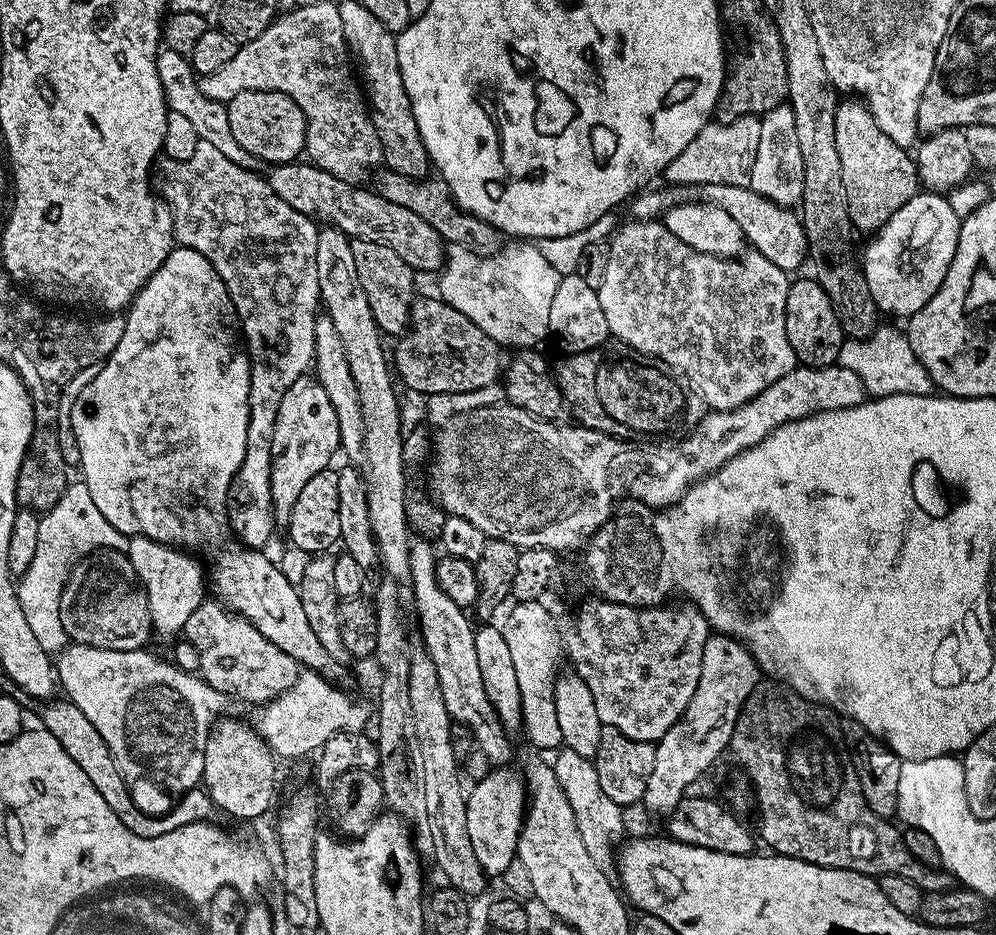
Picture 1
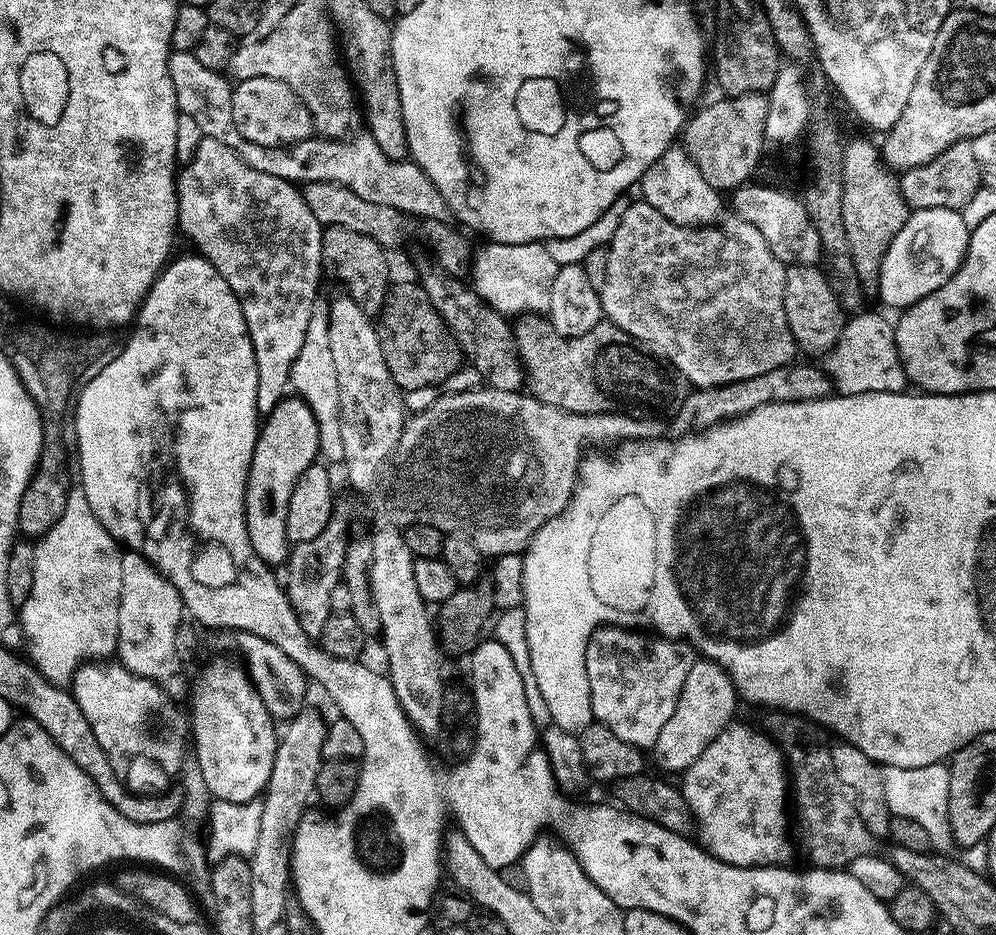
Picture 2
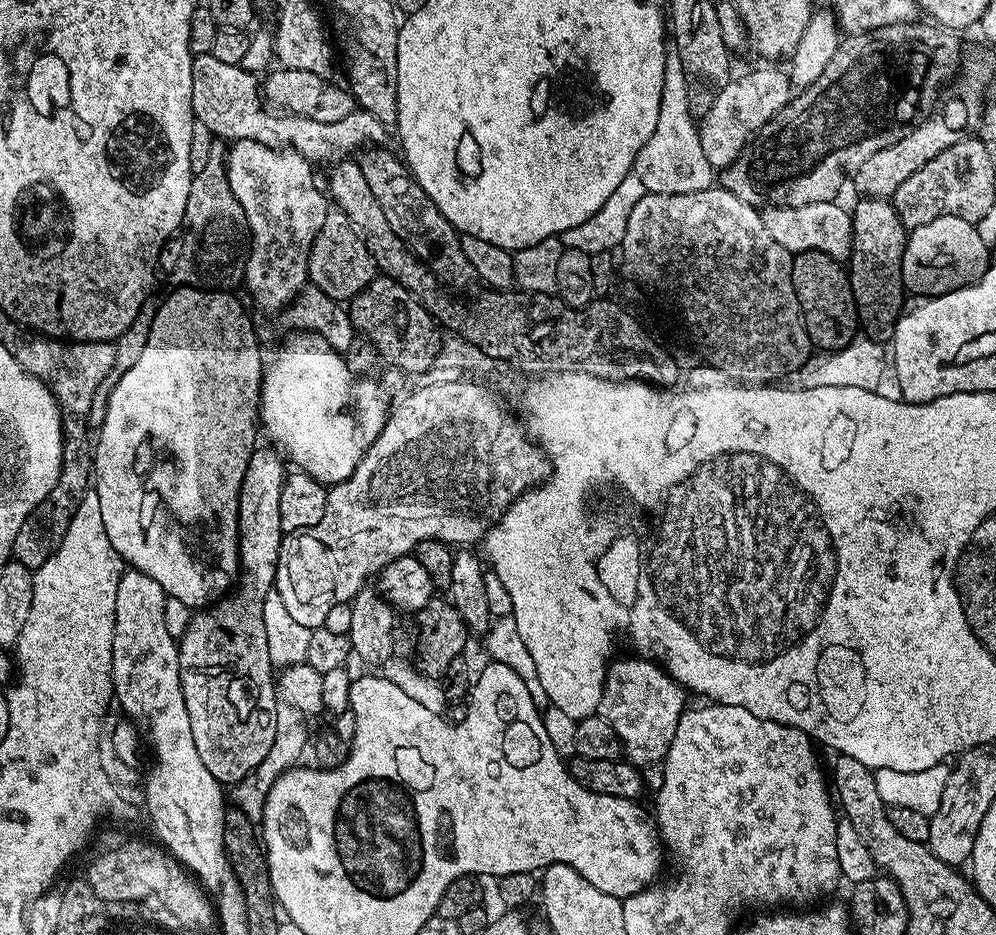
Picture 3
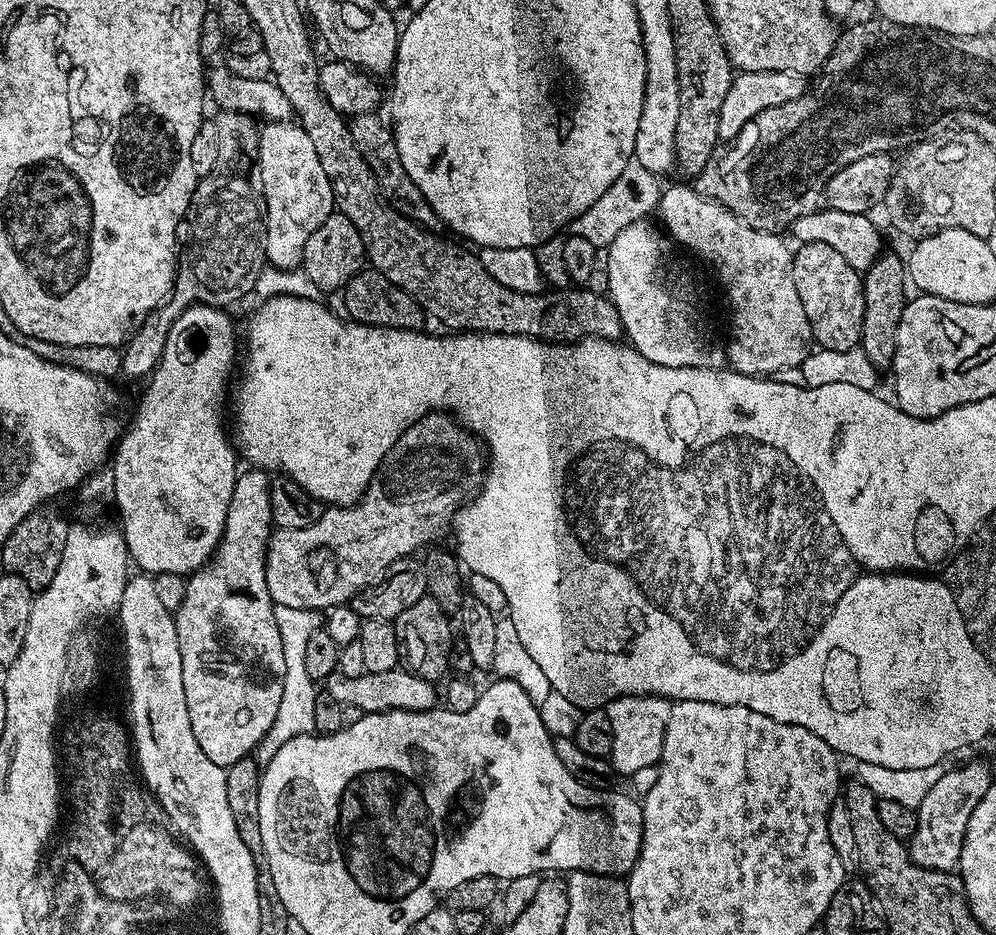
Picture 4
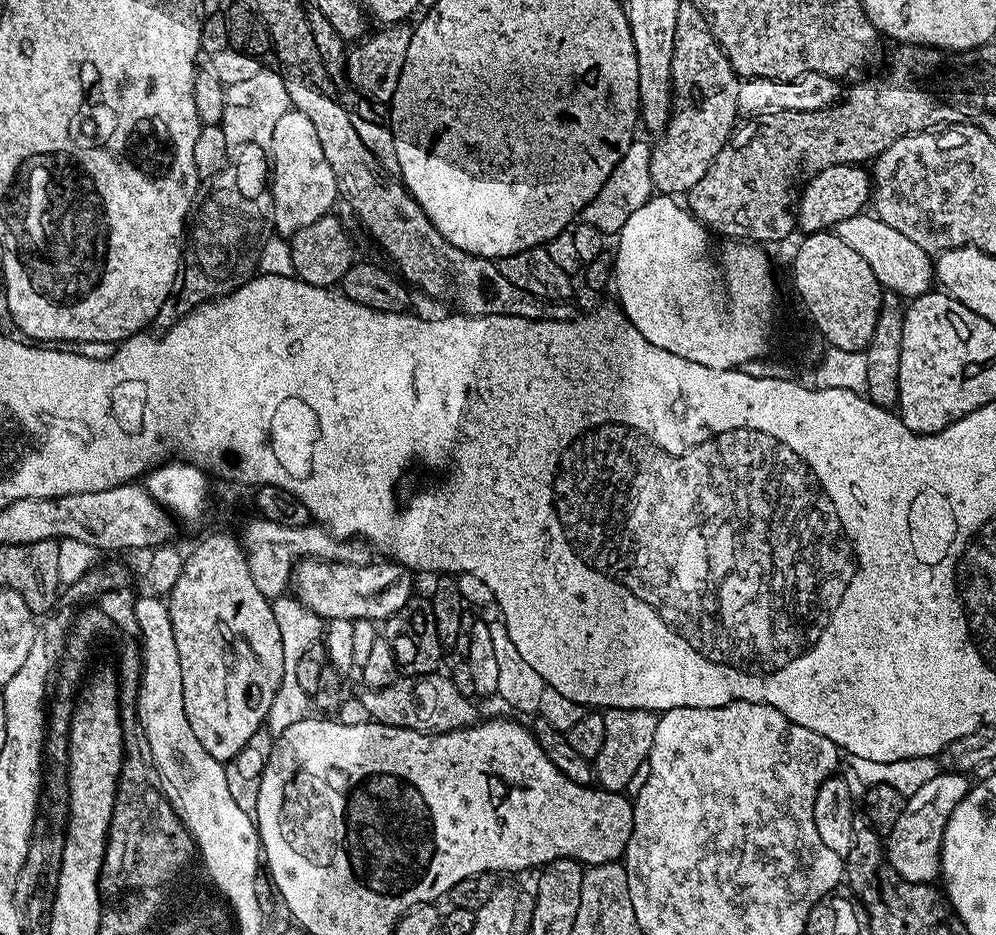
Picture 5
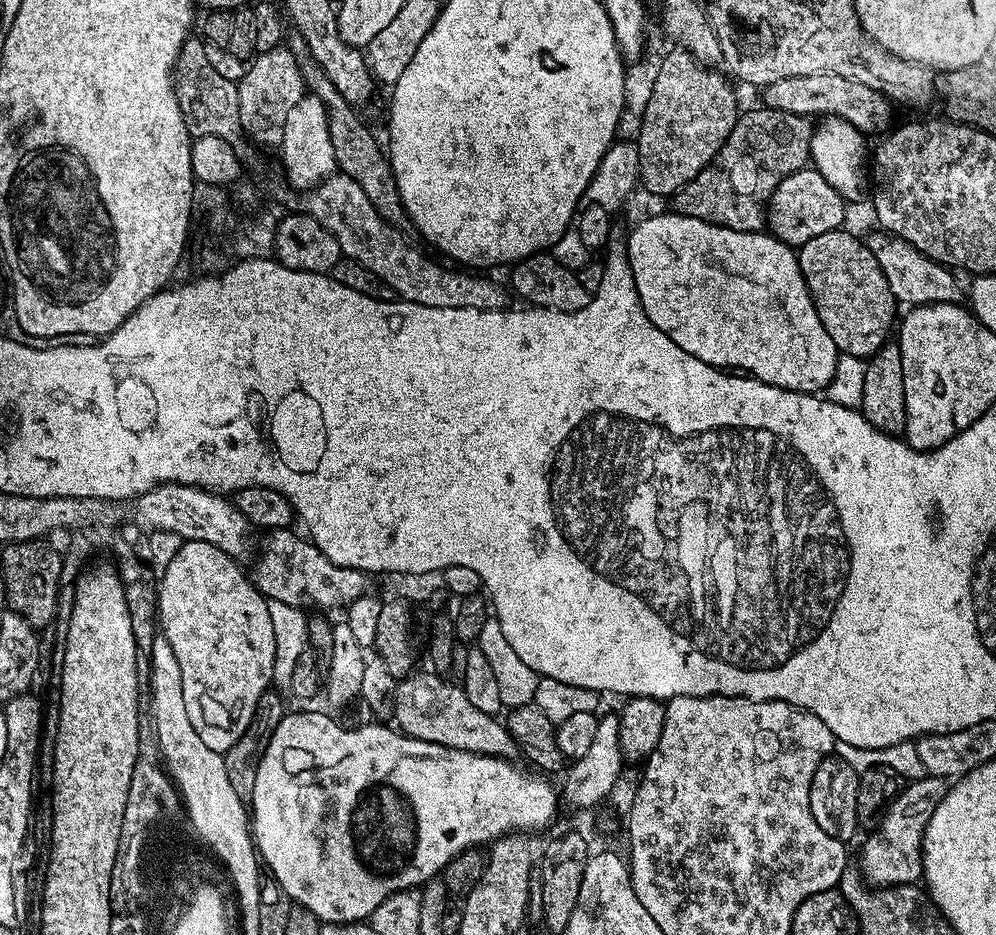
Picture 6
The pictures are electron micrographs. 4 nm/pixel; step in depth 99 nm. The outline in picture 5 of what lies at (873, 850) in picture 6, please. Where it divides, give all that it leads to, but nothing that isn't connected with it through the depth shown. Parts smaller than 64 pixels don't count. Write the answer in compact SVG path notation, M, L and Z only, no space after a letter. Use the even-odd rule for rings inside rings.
M940 770L936 777L918 792L907 797L905 809L894 824L894 828L886 833L886 855L890 866L898 870L906 882L919 884L933 883L940 876L940 843L946 830L946 822L950 814L954 814L954 806L968 796L969 777L955 770Z

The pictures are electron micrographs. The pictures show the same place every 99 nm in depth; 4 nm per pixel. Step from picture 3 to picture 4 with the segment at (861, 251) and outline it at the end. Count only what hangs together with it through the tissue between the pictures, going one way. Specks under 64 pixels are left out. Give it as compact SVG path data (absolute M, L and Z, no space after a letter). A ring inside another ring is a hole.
M881 254L867 272L863 273L864 281L864 317L859 347L870 358L878 370L891 369L894 362L894 350L898 350L898 322L902 322L902 310L906 303L904 280L906 284L906 264L896 256Z

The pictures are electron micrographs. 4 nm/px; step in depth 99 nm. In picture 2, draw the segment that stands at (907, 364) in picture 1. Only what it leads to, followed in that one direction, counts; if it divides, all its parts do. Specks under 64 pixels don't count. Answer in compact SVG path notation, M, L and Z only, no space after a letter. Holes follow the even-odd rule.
M868 311L853 315L845 323L838 342L823 357L822 368L835 391L846 396L867 392L903 392L906 377L904 363L898 354L893 321Z

